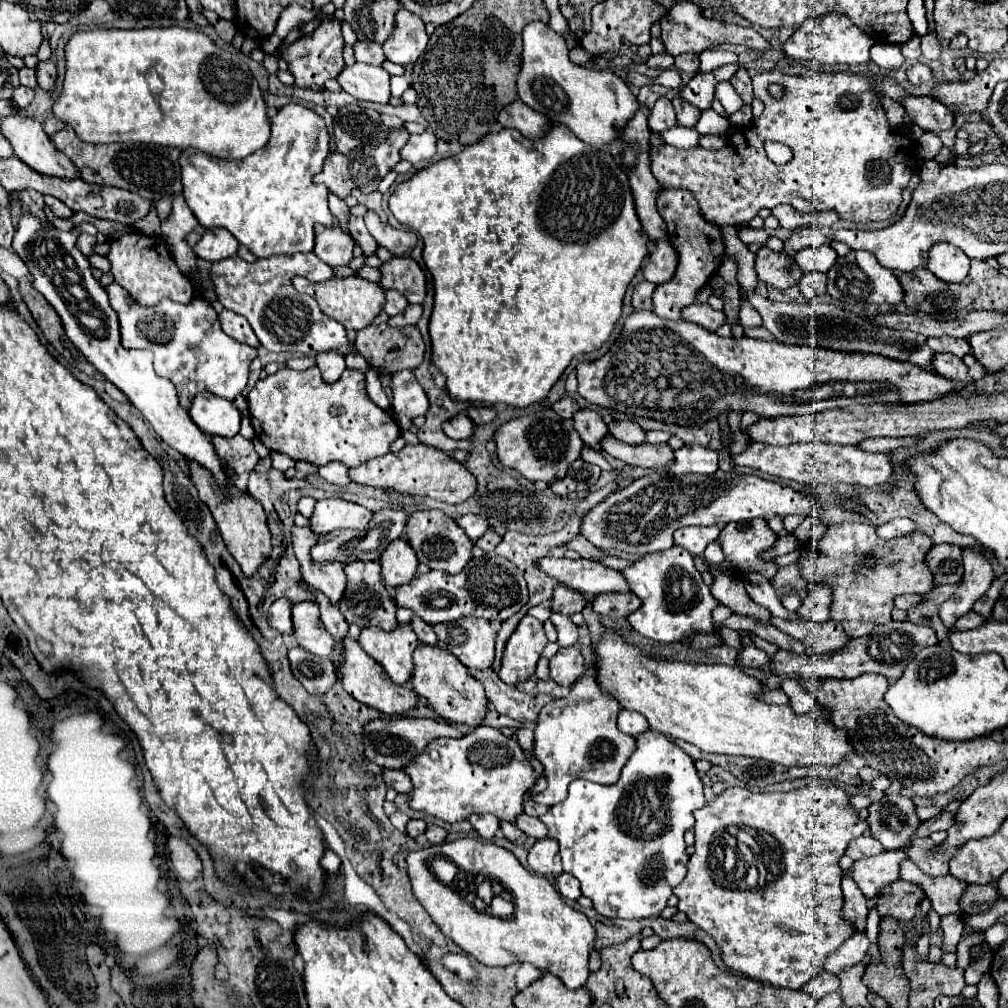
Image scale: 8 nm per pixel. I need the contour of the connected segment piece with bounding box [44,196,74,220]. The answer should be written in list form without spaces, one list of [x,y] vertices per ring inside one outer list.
[[[44,196],[44,202],[52,208],[52,212],[54,212],[54,216],[58,216],[58,218],[62,218],[62,220],[68,220],[68,218],[72,218],[72,210],[64,204],[64,202],[60,202],[58,198],[54,198],[54,196]]]

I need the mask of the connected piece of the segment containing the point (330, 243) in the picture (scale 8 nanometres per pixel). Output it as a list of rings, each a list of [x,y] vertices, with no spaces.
[[[316,226],[314,254],[328,266],[344,266],[352,260],[354,240],[340,226]]]

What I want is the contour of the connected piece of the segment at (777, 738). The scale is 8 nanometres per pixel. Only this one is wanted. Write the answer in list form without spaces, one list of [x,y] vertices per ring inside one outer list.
[[[606,634],[594,646],[598,654],[598,682],[600,688],[612,694],[622,708],[636,710],[646,716],[652,730],[666,734],[672,740],[686,740],[704,752],[734,754],[764,758],[782,766],[836,766],[846,760],[854,750],[848,740],[848,730],[836,728],[830,720],[830,712],[816,706],[810,714],[794,714],[788,704],[766,704],[760,700],[762,682],[746,676],[740,666],[724,664],[688,664],[688,662],[664,662],[648,658],[636,646],[626,644],[620,634]]]

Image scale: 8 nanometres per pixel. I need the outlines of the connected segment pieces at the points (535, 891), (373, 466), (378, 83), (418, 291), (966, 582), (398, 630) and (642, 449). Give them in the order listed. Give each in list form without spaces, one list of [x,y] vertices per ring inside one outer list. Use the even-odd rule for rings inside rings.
[[[458,838],[416,852],[412,850],[406,856],[406,864],[416,900],[424,906],[424,910],[430,914],[442,934],[454,940],[466,954],[488,966],[530,962],[540,970],[556,974],[570,990],[582,988],[586,984],[586,978],[590,974],[588,956],[594,946],[596,934],[594,926],[582,912],[568,906],[544,876],[528,872],[510,850],[490,842],[478,842],[474,838]],[[436,856],[448,858],[458,866],[458,876],[454,878],[454,884],[442,884],[430,870],[430,862]],[[470,872],[476,872],[478,878],[488,876],[492,880],[498,880],[514,896],[512,920],[494,918],[476,910],[468,884],[480,884],[480,880],[470,880]]]
[[[406,444],[396,454],[388,452],[384,456],[376,456],[356,468],[350,468],[350,478],[352,482],[392,488],[396,492],[412,496],[428,496],[446,504],[460,504],[476,492],[476,476],[472,476],[468,468],[464,468],[464,464],[456,462],[446,452],[424,444]]]
[[[354,64],[346,66],[338,76],[344,92],[364,102],[388,104],[390,100],[390,74],[380,66]]]
[[[392,256],[380,264],[380,286],[386,290],[398,290],[410,304],[422,304],[426,296],[426,278],[420,266],[410,256]]]
[[[964,548],[964,578],[954,596],[940,606],[940,618],[952,632],[952,626],[960,616],[972,610],[974,602],[988,590],[994,580],[994,568],[990,556],[980,548]]]
[[[398,624],[392,632],[384,632],[376,626],[362,628],[358,642],[378,664],[384,666],[392,682],[408,682],[414,670],[412,652],[418,646],[418,638],[410,624]]]
[[[612,436],[604,438],[604,452],[630,464],[630,466],[642,466],[642,468],[668,468],[668,462],[672,462],[672,450],[668,444],[640,444],[640,446],[628,446],[626,442],[620,442]]]

